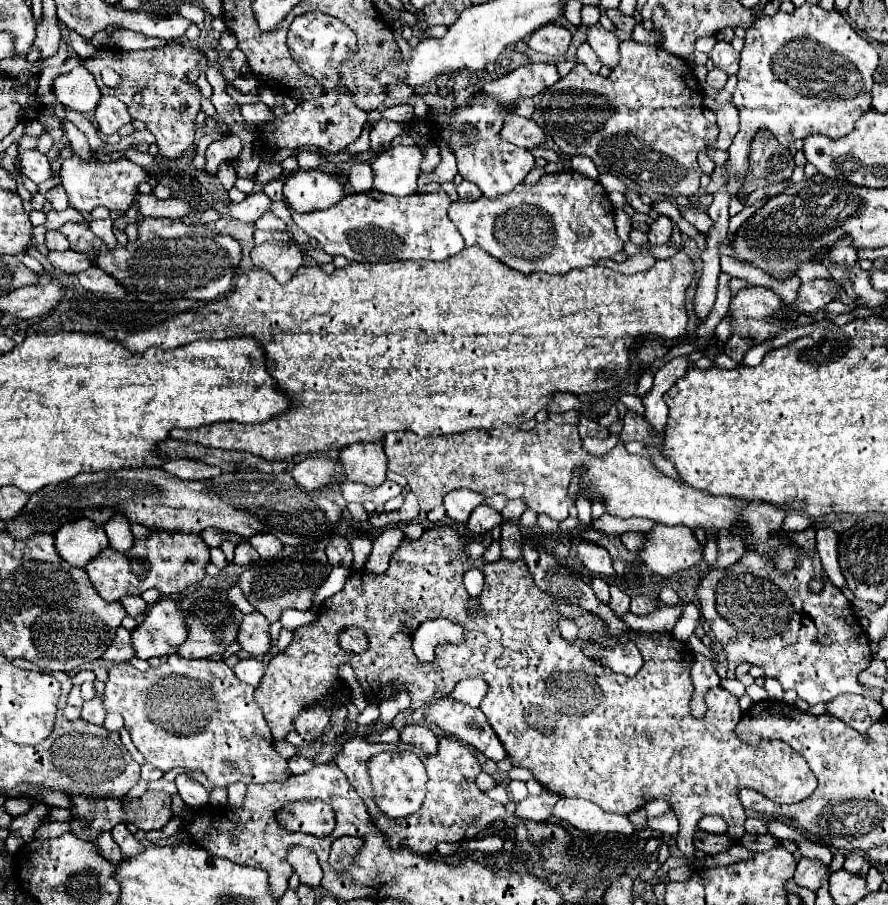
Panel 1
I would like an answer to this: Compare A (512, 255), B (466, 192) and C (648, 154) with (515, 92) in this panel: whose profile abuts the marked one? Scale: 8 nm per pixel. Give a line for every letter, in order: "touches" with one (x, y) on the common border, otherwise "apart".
A: touches (503, 193)
B: touches (475, 184)
C: touches (550, 86)

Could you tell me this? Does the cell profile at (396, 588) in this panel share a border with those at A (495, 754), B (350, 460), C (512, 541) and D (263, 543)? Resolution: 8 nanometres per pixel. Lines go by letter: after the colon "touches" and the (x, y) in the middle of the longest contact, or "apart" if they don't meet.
A: touches (493, 730)
B: apart
C: touches (511, 560)
D: apart

